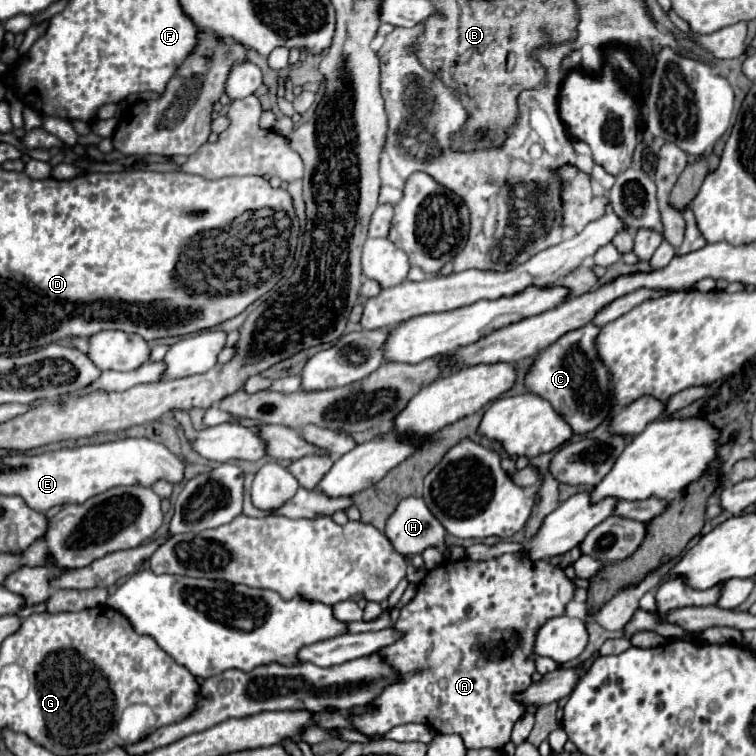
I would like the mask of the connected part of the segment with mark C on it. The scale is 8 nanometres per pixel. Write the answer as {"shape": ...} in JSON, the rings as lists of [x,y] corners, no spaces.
{"shape":[[[586,324],[570,334],[564,334],[558,342],[554,342],[554,346],[548,346],[536,356],[536,362],[526,376],[528,390],[546,398],[576,434],[592,432],[606,420],[606,416],[610,416],[612,410],[610,378],[594,348],[598,330],[600,328],[596,324]]]}

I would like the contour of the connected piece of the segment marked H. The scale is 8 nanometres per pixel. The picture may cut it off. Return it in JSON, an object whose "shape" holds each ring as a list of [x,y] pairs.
{"shape":[[[404,498],[398,504],[398,510],[390,516],[390,520],[386,524],[386,538],[392,542],[394,550],[400,554],[420,554],[428,546],[436,546],[442,550],[444,534],[446,534],[444,526],[434,518],[434,514],[430,514],[430,510],[422,498]]]}

